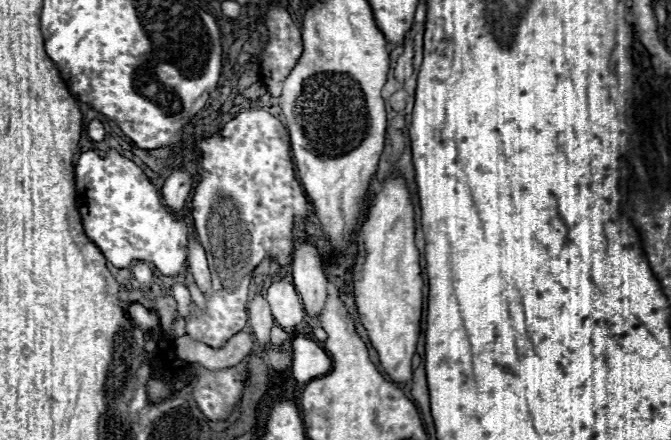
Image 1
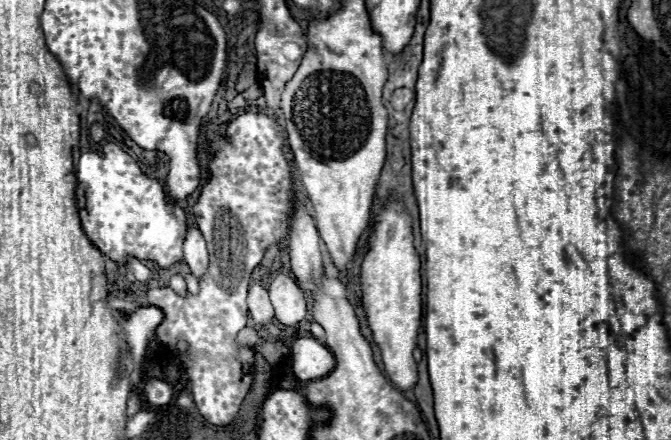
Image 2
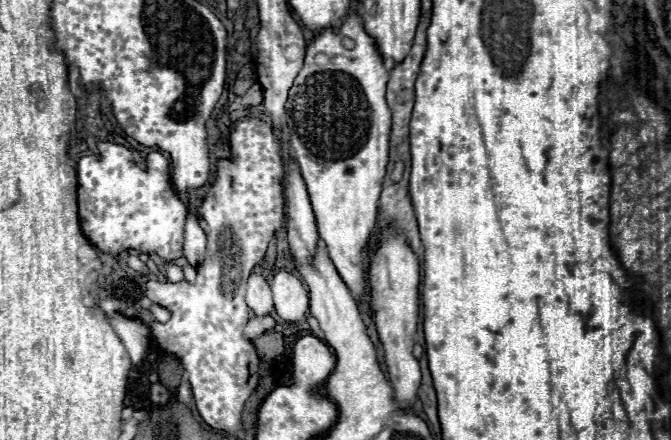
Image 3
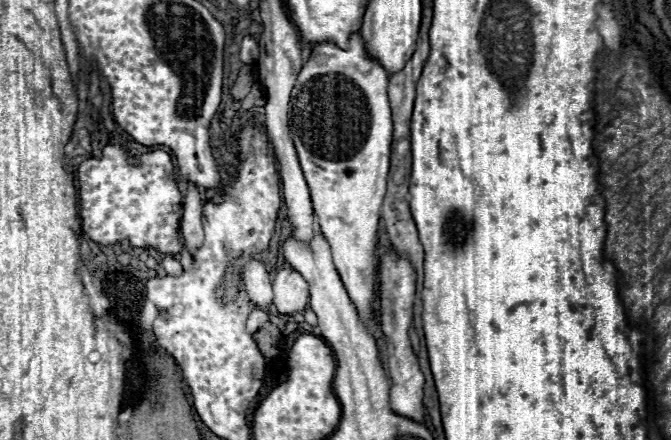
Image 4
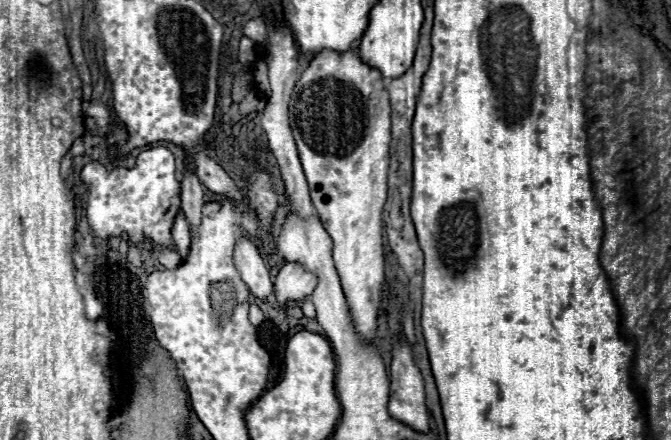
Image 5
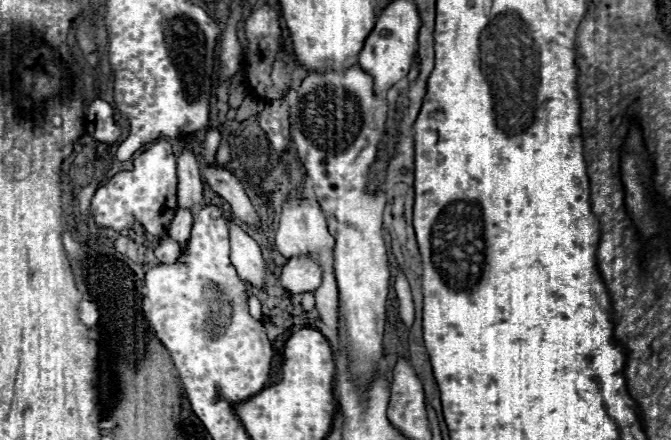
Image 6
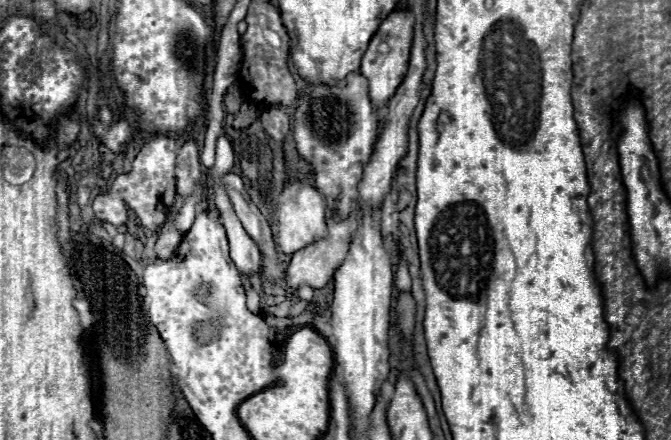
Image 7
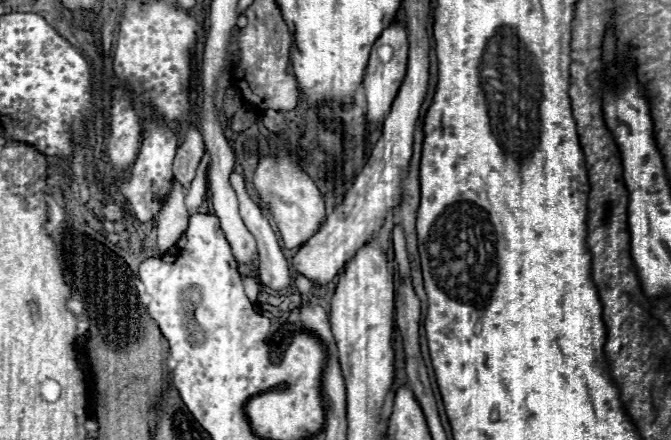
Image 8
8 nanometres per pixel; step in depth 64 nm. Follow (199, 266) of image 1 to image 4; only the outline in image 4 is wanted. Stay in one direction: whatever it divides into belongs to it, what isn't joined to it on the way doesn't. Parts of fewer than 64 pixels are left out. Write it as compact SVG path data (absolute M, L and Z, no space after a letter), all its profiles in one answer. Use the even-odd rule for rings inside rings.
M188 182L186 196L184 196L184 214L182 214L182 232L188 244L188 250L194 252L198 246L202 246L204 232L202 232L202 196L196 184Z

